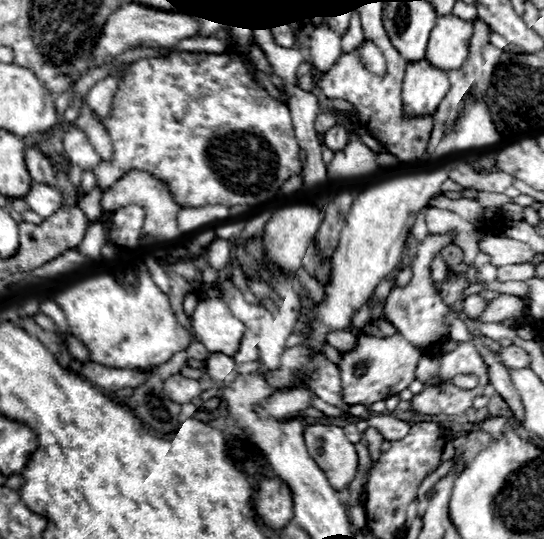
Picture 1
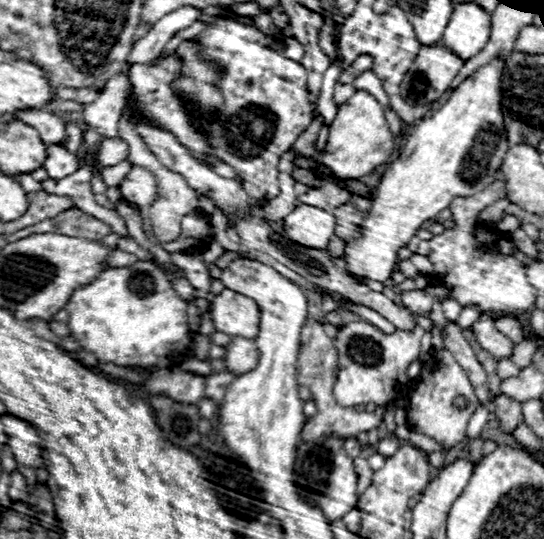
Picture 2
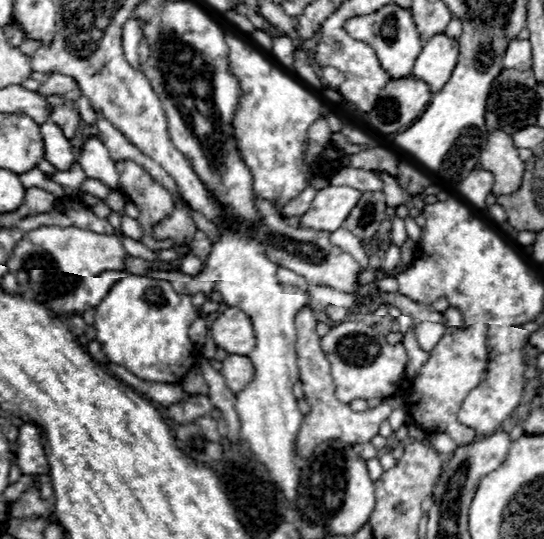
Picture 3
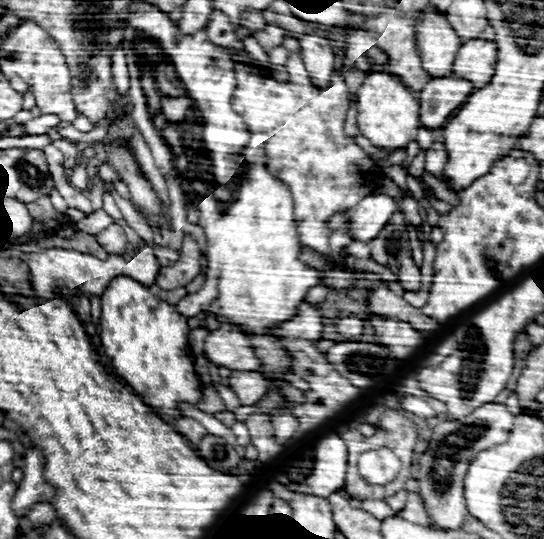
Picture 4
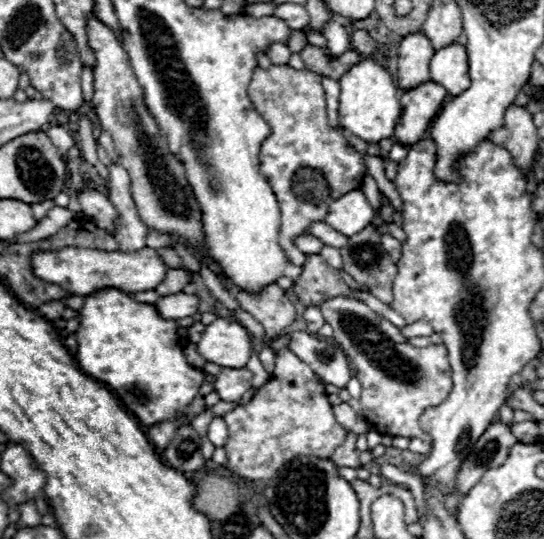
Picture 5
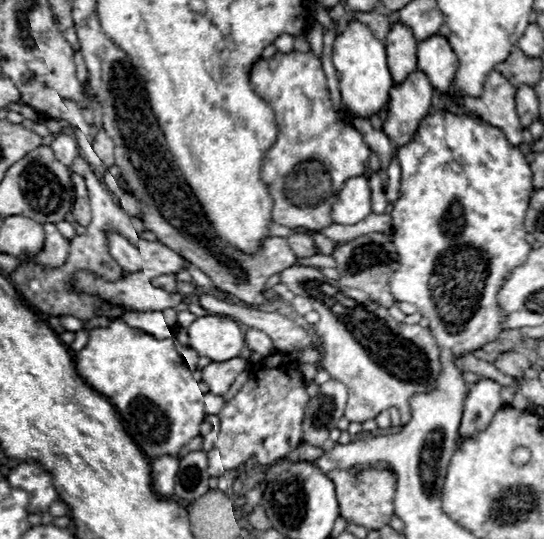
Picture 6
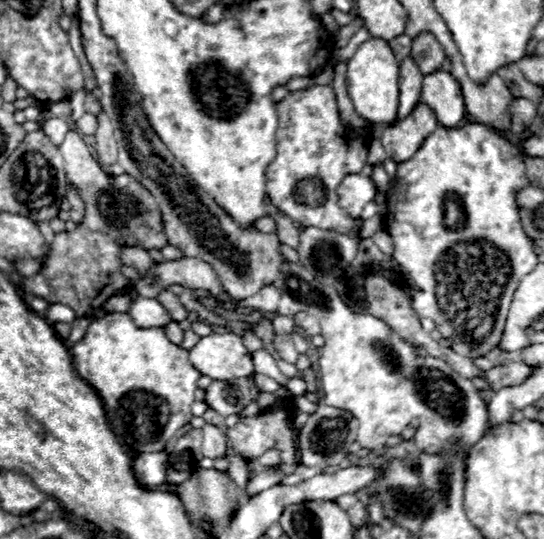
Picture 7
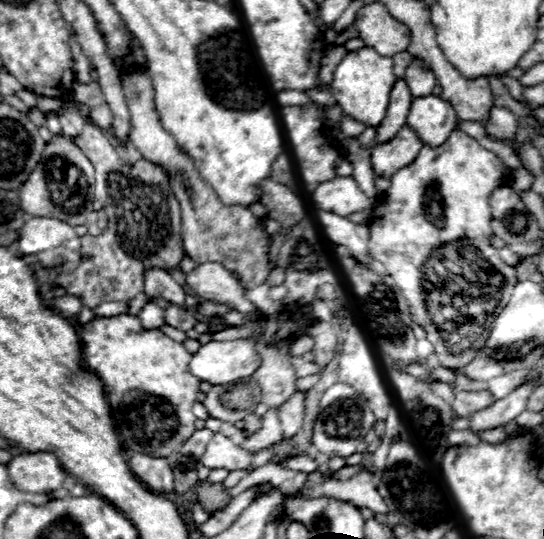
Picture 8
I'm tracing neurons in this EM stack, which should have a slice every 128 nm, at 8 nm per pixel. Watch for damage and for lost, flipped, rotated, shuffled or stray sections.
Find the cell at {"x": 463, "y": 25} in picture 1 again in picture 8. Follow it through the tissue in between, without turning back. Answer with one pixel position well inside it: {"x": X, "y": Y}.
{"x": 434, "y": 120}

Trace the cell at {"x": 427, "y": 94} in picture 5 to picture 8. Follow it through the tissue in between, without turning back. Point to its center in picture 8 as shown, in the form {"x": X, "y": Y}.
{"x": 401, "y": 151}

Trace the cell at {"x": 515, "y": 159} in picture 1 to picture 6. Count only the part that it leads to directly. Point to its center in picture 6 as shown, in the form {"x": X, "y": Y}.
{"x": 498, "y": 105}

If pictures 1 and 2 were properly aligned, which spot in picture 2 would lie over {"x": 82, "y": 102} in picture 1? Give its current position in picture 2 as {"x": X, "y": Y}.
{"x": 104, "y": 82}

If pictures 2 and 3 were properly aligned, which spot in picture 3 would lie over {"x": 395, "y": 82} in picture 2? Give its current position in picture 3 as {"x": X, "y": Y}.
{"x": 367, "y": 101}

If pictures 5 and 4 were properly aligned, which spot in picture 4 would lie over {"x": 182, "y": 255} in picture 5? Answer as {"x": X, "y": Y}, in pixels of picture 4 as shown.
{"x": 185, "y": 257}

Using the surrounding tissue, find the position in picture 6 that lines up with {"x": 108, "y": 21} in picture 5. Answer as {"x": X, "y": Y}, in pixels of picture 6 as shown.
{"x": 106, "y": 9}

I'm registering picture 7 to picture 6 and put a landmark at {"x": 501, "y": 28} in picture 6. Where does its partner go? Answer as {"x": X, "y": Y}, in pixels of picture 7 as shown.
{"x": 504, "y": 44}

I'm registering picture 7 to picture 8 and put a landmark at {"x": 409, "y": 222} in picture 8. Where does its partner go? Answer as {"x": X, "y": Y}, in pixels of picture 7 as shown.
{"x": 425, "y": 217}

